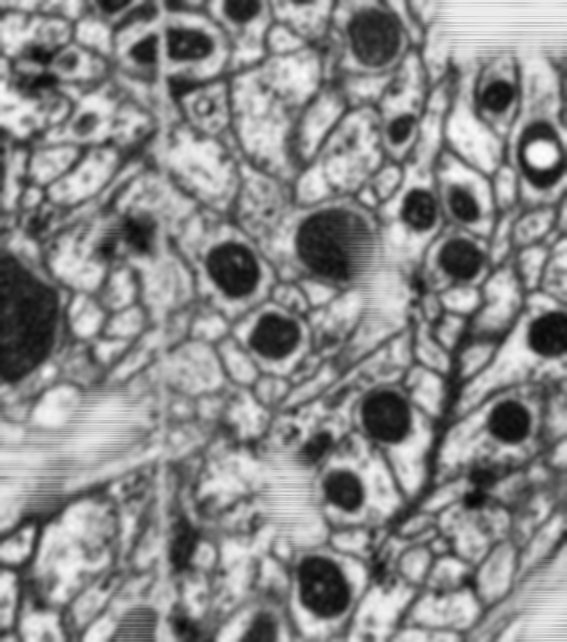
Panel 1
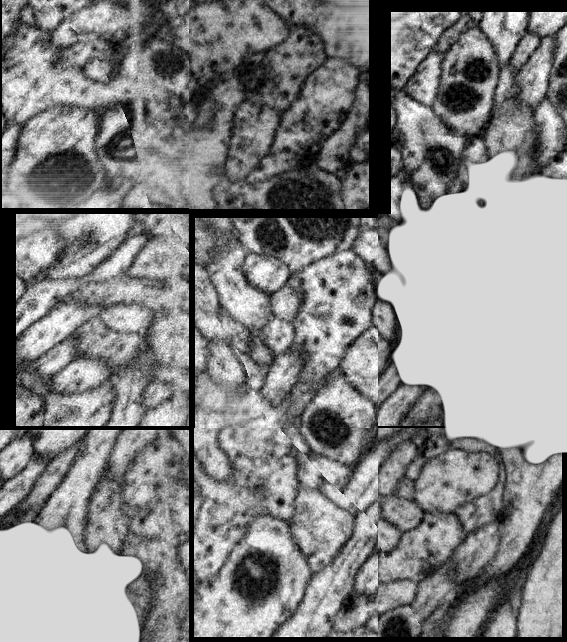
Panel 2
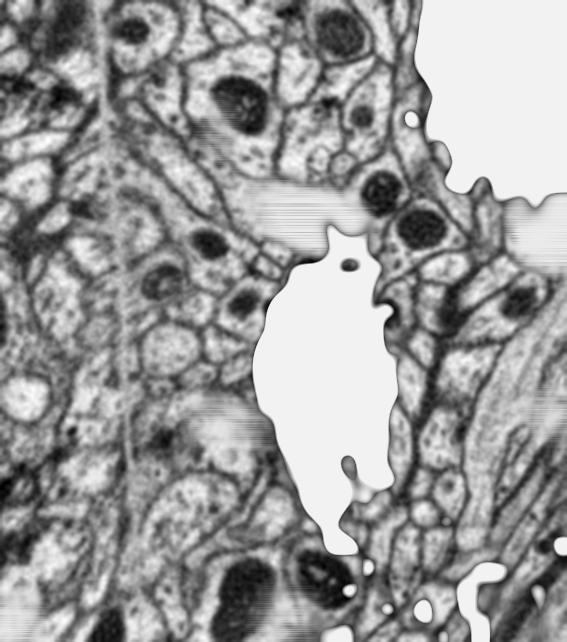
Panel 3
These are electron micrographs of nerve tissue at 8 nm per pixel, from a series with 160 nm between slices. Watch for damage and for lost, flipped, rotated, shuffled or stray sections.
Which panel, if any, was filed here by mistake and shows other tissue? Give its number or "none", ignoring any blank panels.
none

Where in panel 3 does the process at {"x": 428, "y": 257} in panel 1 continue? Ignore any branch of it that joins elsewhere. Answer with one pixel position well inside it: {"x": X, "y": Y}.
{"x": 422, "y": 231}

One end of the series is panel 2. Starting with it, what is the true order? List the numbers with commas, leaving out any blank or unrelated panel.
2, 1, 3

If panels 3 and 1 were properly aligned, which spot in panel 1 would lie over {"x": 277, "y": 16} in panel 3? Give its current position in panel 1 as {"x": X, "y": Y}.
{"x": 327, "y": 29}

